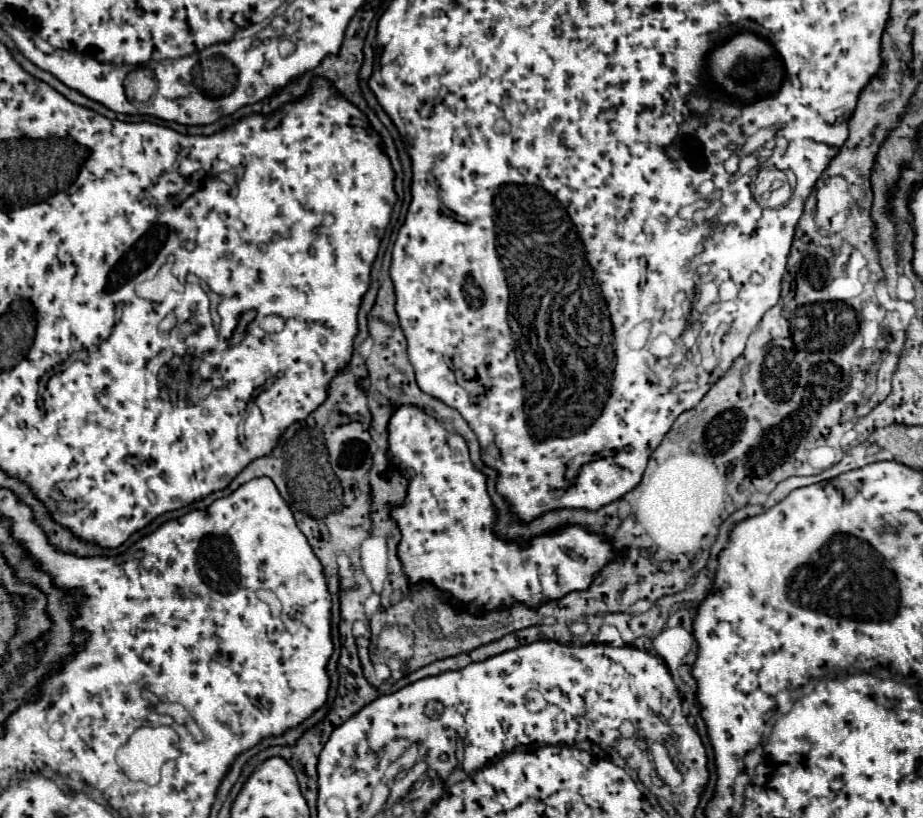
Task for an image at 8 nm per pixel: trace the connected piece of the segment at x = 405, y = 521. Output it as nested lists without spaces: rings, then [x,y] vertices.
[[[399,405],[399,407],[393,411],[393,415],[391,415],[389,423],[387,423],[387,443],[389,443],[389,451],[387,451],[387,455],[389,455],[387,471],[401,471],[401,473],[407,473],[407,495],[405,495],[403,503],[391,507],[391,513],[389,513],[391,519],[395,519],[399,531],[401,531],[401,541],[399,541],[399,545],[397,545],[397,557],[399,557],[399,561],[401,561],[401,565],[403,565],[403,573],[405,573],[409,585],[417,585],[417,583],[423,583],[423,581],[425,581],[425,583],[431,583],[437,591],[449,593],[449,595],[451,595],[451,597],[449,597],[449,603],[451,603],[453,607],[457,607],[457,609],[465,609],[465,611],[471,613],[471,615],[479,615],[481,611],[493,611],[493,609],[499,609],[499,607],[513,607],[513,603],[521,603],[521,605],[527,605],[527,607],[531,607],[531,609],[533,609],[533,607],[541,607],[543,603],[553,601],[553,599],[561,599],[561,597],[565,597],[565,595],[571,593],[571,591],[585,591],[585,589],[589,589],[591,583],[593,583],[593,579],[595,579],[595,575],[601,573],[601,569],[603,569],[605,565],[609,565],[611,561],[615,561],[617,557],[621,557],[621,551],[615,549],[613,541],[609,541],[603,533],[593,533],[593,531],[589,531],[589,529],[583,527],[583,525],[563,525],[563,527],[555,529],[555,531],[549,533],[549,535],[531,537],[531,539],[527,541],[527,545],[519,545],[517,541],[499,539],[497,533],[493,531],[493,525],[495,525],[495,521],[497,521],[497,509],[495,509],[495,505],[493,505],[493,501],[491,501],[491,497],[489,497],[489,493],[487,493],[487,475],[481,473],[479,469],[475,469],[473,461],[469,459],[467,441],[465,441],[459,433],[443,429],[443,427],[439,425],[437,419],[433,419],[431,415],[427,415],[427,413],[425,413],[421,407],[417,407],[417,405]]]

